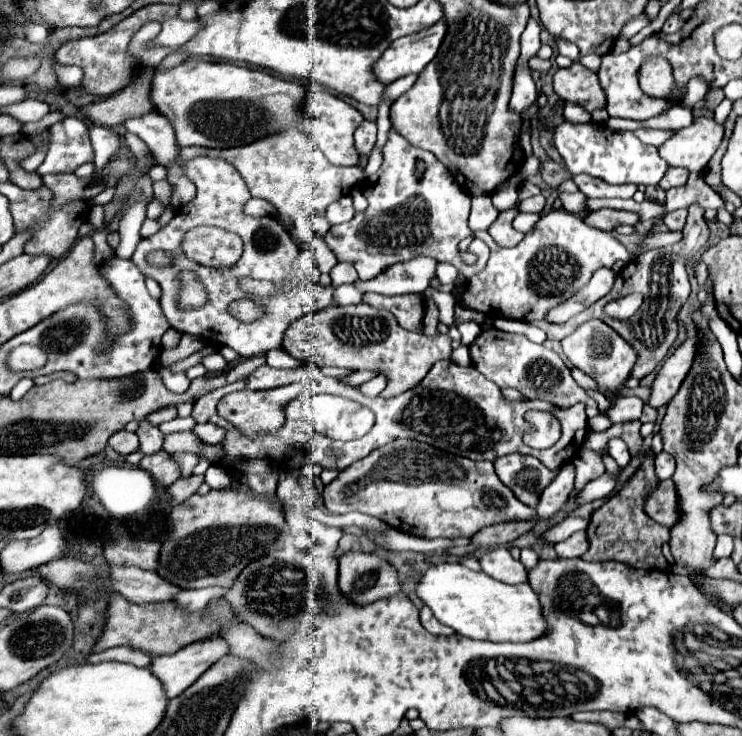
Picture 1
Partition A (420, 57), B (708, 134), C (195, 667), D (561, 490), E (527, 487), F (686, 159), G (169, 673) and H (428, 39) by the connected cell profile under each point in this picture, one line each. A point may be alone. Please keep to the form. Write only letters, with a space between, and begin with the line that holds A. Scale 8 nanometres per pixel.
A H
B F
C G
D
E

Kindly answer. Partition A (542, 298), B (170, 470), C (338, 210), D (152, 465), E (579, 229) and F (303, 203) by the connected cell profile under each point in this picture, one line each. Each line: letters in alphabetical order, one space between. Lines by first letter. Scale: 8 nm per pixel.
A E
B D
C
F

